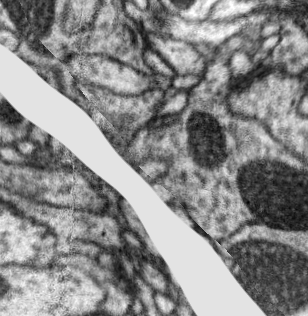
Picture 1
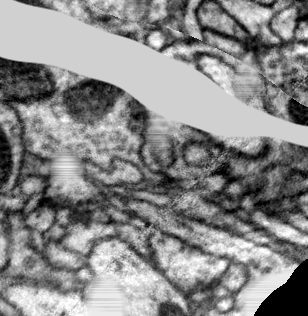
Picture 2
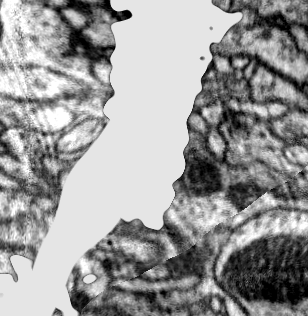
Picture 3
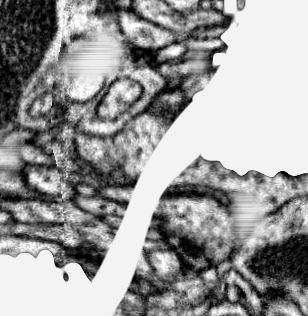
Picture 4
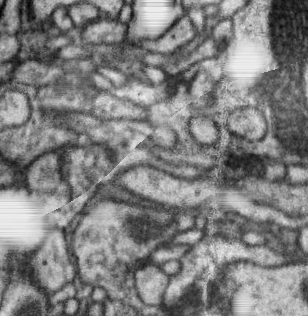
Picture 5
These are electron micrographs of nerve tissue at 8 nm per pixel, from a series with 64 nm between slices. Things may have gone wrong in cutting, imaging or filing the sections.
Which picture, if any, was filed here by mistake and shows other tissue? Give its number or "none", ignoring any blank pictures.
none

